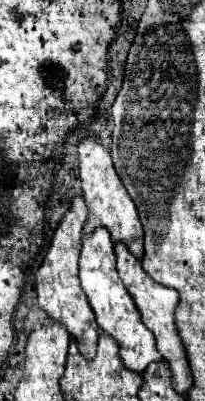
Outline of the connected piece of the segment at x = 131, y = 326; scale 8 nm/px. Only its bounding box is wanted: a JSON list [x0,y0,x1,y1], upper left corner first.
[79,229,163,373]

